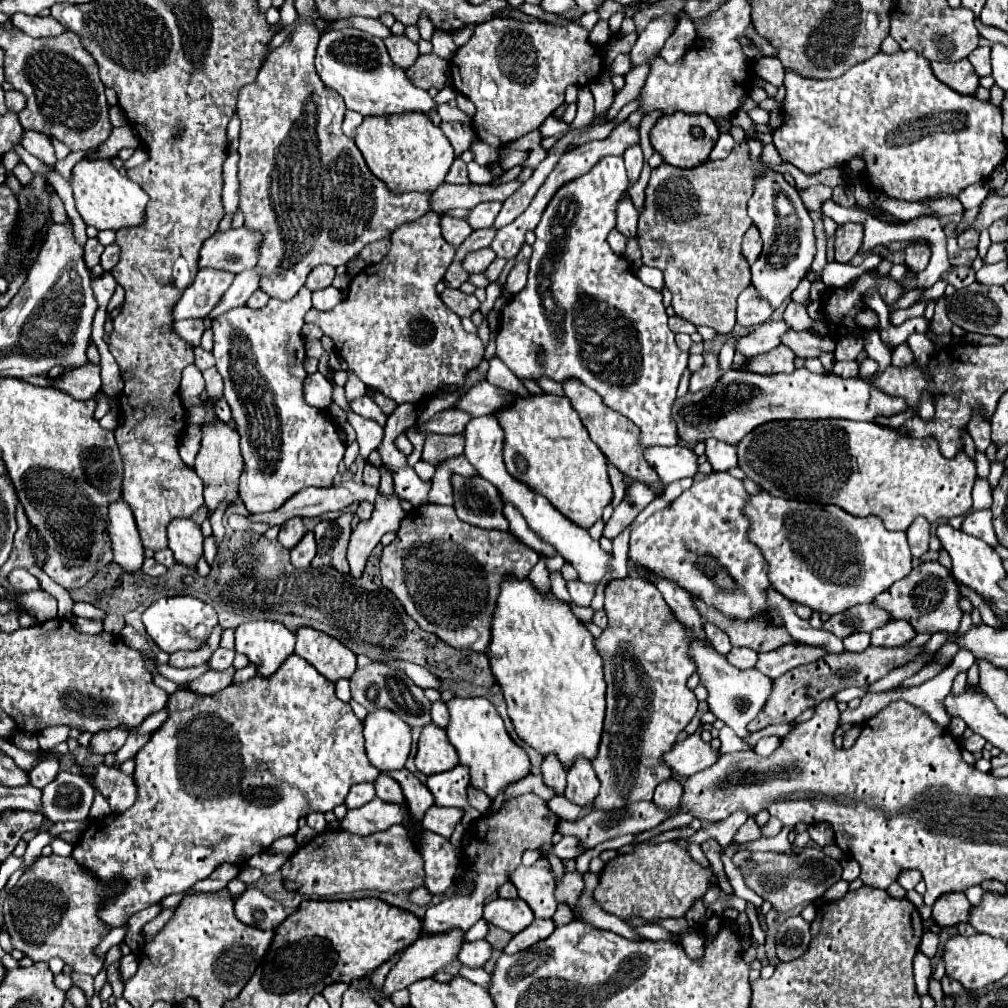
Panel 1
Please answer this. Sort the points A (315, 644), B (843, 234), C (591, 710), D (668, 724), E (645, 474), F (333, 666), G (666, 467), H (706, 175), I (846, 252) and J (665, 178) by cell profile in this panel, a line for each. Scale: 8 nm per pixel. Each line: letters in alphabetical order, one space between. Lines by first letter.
A F
B I
C
D
E
G
H J

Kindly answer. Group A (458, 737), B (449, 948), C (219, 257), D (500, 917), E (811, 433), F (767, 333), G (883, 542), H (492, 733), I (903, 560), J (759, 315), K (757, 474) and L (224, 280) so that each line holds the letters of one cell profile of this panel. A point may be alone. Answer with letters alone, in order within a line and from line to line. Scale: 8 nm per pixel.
A H
B
C
D
E K
F
G I
J
L

